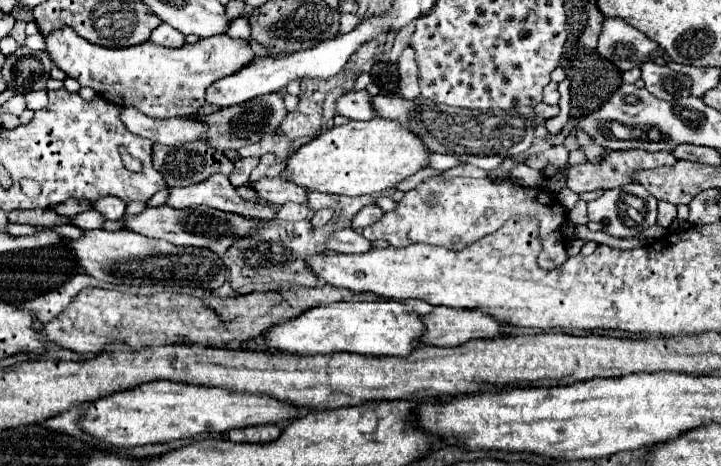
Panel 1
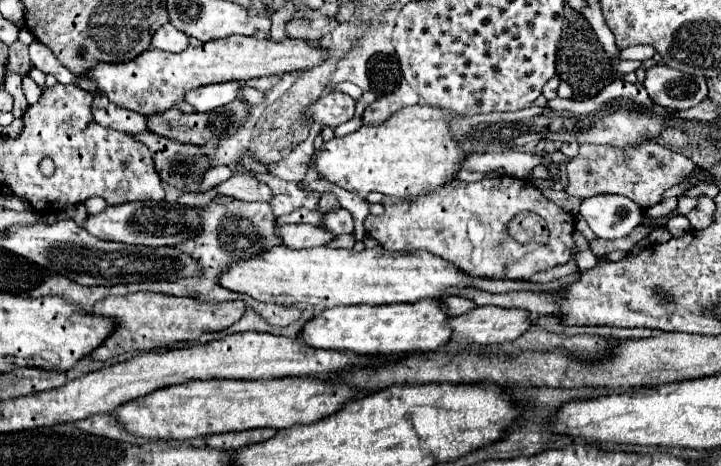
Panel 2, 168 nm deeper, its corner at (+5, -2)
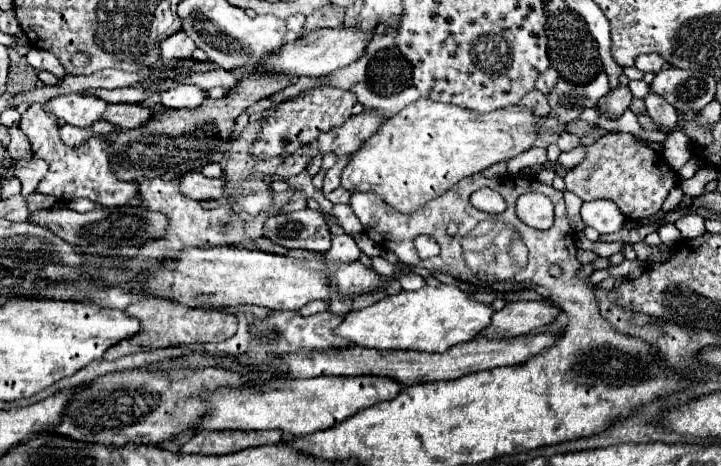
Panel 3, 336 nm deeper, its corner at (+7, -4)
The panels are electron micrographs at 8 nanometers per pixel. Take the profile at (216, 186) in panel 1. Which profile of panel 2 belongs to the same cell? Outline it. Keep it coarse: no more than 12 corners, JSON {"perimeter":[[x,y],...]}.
{"perimeter":[[313,224],[275,226],[289,248],[325,246],[335,236]]}

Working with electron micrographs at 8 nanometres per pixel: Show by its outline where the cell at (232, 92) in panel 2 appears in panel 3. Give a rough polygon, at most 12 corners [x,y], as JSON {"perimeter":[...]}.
{"perimeter":[[189,84],[161,92],[167,108],[199,108],[207,92]]}

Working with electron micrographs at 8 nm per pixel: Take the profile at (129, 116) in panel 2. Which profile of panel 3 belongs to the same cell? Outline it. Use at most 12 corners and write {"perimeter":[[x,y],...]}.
{"perimeter":[[89,94],[57,96],[45,104],[77,128],[103,120],[107,102]]}

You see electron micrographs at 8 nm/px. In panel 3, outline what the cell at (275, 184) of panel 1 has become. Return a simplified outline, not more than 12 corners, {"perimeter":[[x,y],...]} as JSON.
{"perimeter":[[201,172],[181,178],[181,190],[193,200],[221,200],[225,180]]}

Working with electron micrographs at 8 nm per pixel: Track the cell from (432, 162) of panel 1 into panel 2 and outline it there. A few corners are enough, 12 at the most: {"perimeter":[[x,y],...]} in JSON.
{"perimeter":[[507,150],[473,154],[463,168],[483,172],[483,166],[503,168],[511,178],[529,178],[547,162],[561,164],[563,152],[535,154]]}

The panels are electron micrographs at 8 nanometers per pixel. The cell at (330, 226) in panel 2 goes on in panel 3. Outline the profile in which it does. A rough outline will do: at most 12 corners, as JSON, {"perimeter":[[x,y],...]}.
{"perimeter":[[319,210],[265,222],[275,244],[327,252],[331,230]]}

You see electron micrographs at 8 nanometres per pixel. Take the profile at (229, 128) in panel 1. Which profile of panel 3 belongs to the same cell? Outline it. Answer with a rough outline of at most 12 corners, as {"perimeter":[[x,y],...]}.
{"perimeter":[[109,104],[105,120],[133,130],[153,120],[143,104]]}

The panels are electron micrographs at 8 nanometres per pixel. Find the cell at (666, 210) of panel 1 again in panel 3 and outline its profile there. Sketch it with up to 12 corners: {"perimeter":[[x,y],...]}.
{"perimeter":[[679,188],[669,192],[663,212],[679,208],[683,202],[683,192]]}

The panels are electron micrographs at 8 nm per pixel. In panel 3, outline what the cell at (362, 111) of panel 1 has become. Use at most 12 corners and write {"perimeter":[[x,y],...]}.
{"perimeter":[[309,88],[267,112],[251,154],[293,154],[351,116],[357,98]]}

